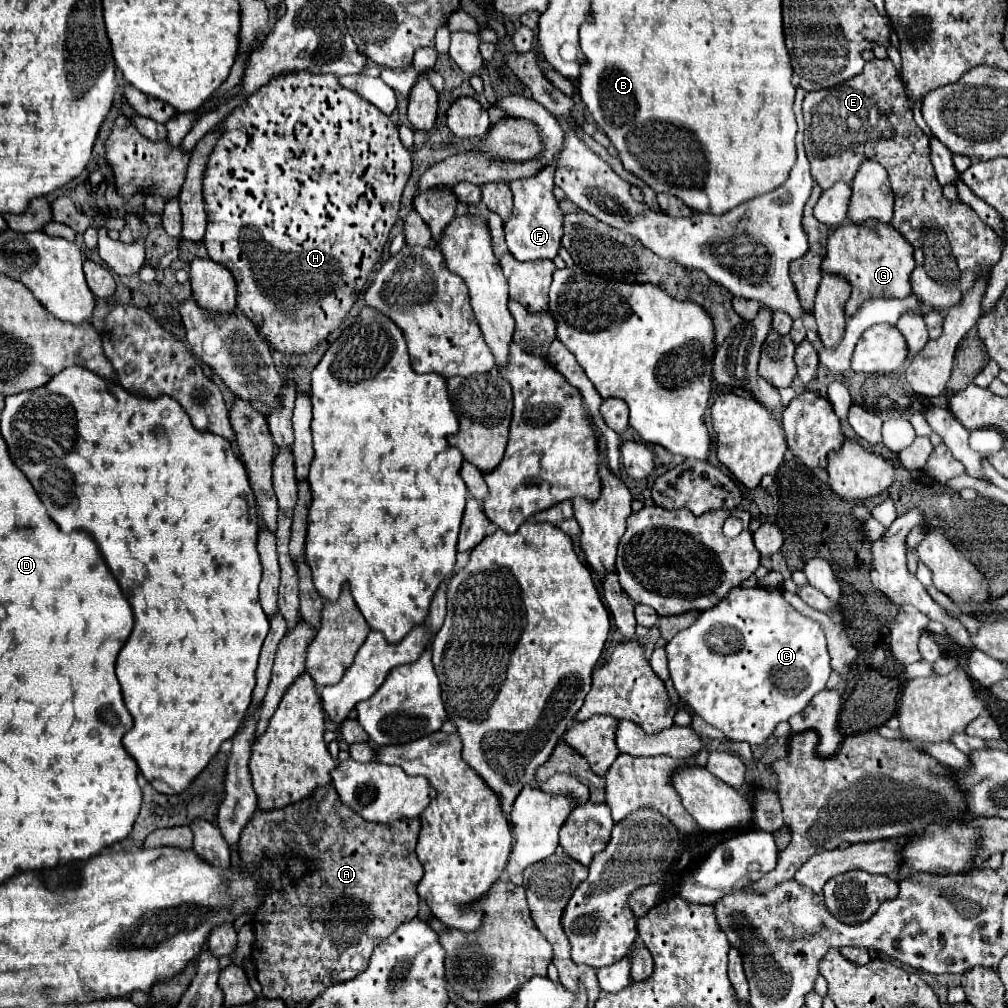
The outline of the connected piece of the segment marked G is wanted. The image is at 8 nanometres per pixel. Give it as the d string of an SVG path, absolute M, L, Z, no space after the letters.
M855 226L835 228L827 240L827 254L821 264L823 274L839 274L851 284L851 298L845 304L845 316L851 318L867 298L905 298L911 294L909 276L915 268L913 248L893 226Z

